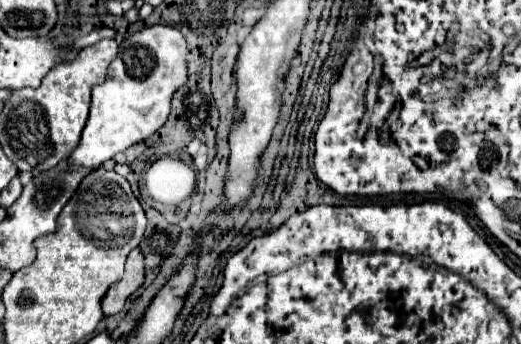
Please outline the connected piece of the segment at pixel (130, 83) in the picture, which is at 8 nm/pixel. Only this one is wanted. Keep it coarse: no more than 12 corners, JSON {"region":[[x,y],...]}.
{"region":[[153,25],[119,45],[71,163],[97,169],[163,127],[187,41]]}

